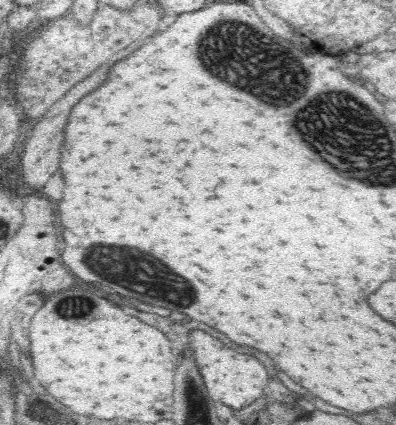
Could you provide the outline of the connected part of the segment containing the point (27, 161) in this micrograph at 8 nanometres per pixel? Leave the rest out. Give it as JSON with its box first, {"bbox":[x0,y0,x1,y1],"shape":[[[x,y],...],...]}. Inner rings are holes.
{"bbox":[18,64,112,191],"shape":[[[112,64],[102,66],[102,68],[96,70],[90,78],[86,78],[86,80],[80,82],[80,84],[76,84],[76,86],[74,86],[62,100],[58,100],[58,102],[42,116],[42,120],[34,126],[32,136],[26,140],[26,148],[24,148],[22,156],[20,156],[20,168],[18,172],[20,172],[20,176],[24,177],[24,184],[38,191],[38,188],[42,188],[42,186],[50,180],[50,176],[58,170],[58,164],[60,164],[60,146],[64,144],[64,126],[66,126],[66,122],[68,122],[68,114],[70,114],[72,106],[78,104],[80,98],[84,98],[86,94],[90,94],[92,90],[96,90],[96,88],[106,80],[110,68],[112,68]]]}

